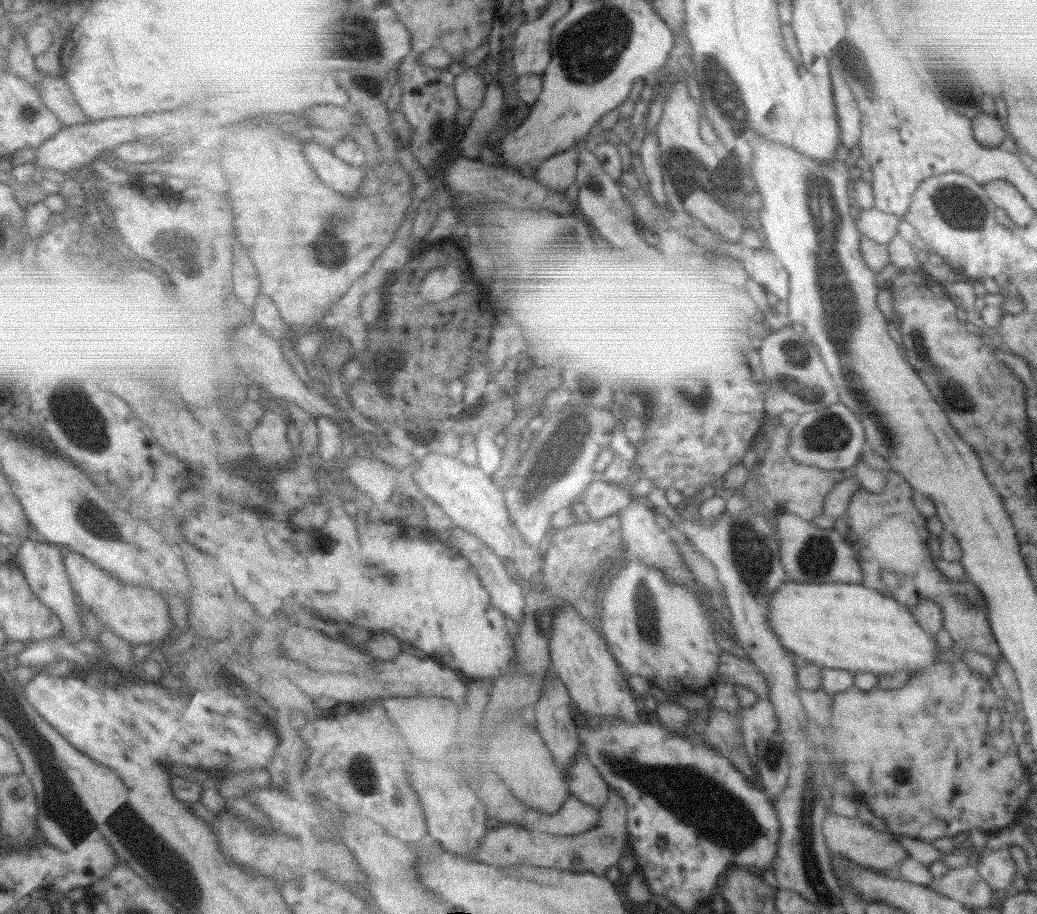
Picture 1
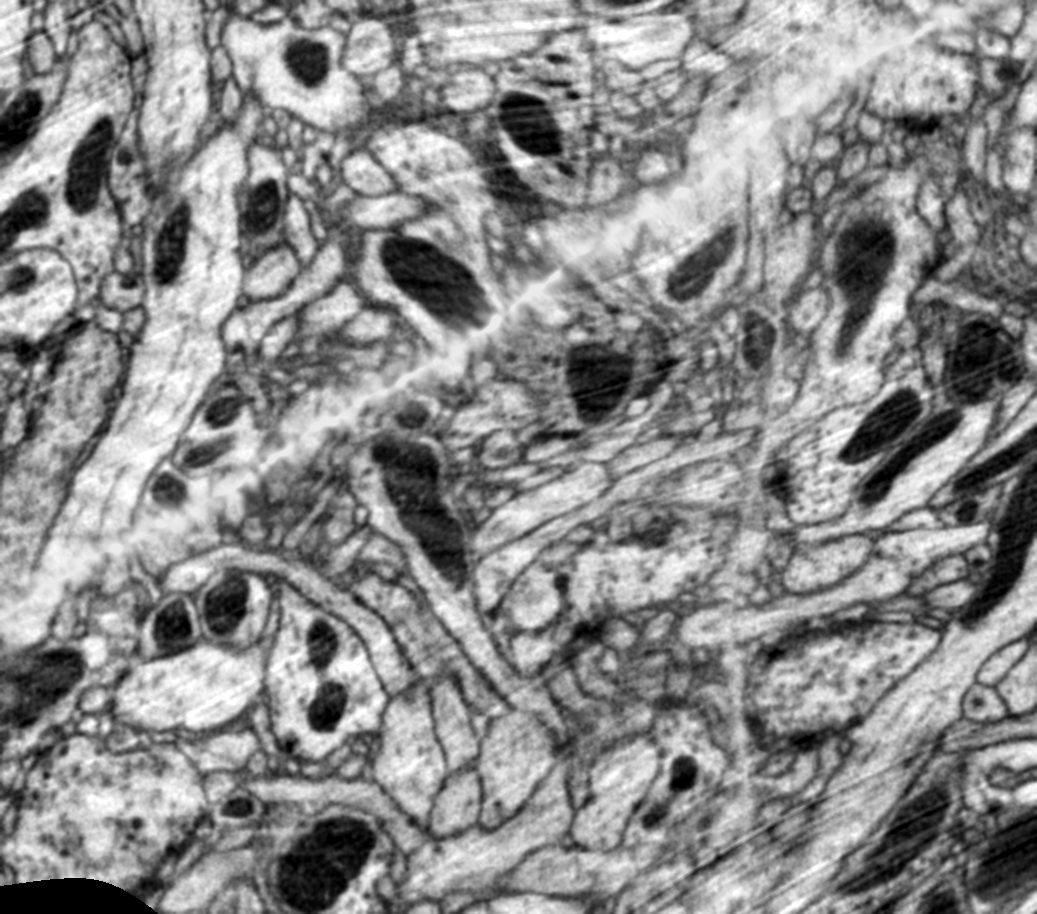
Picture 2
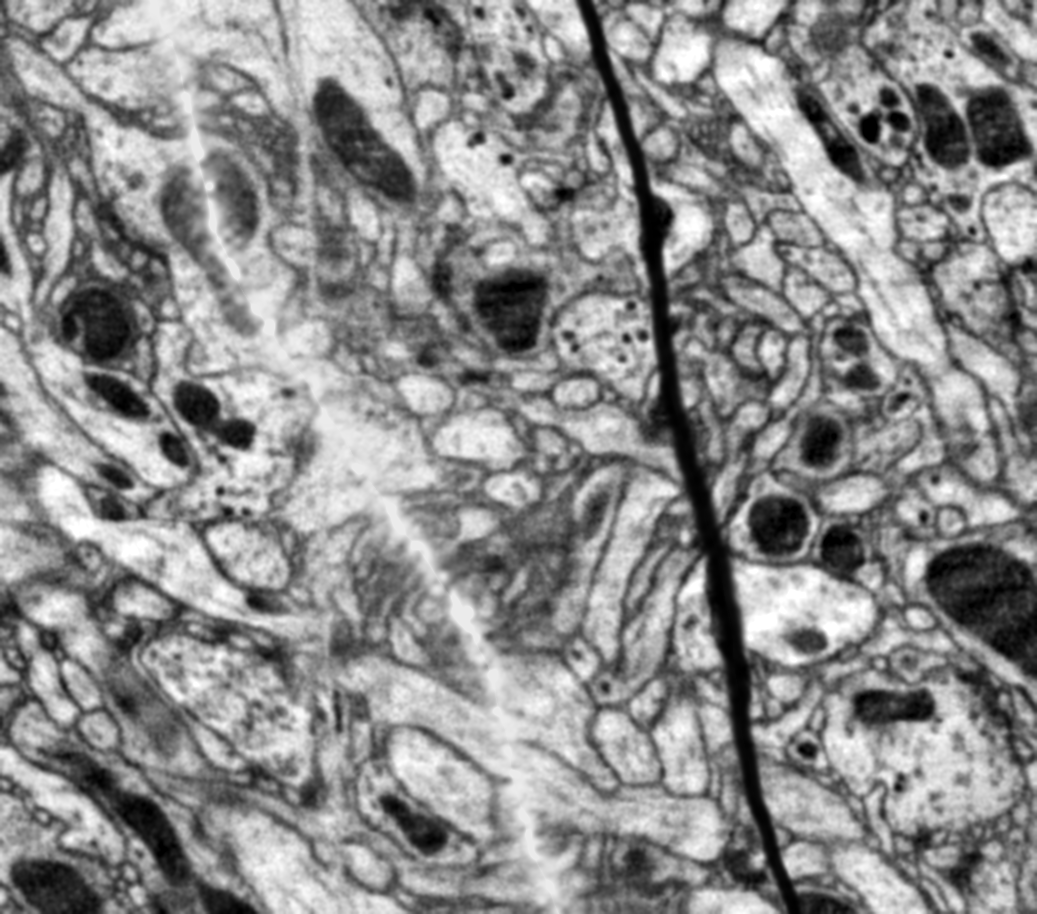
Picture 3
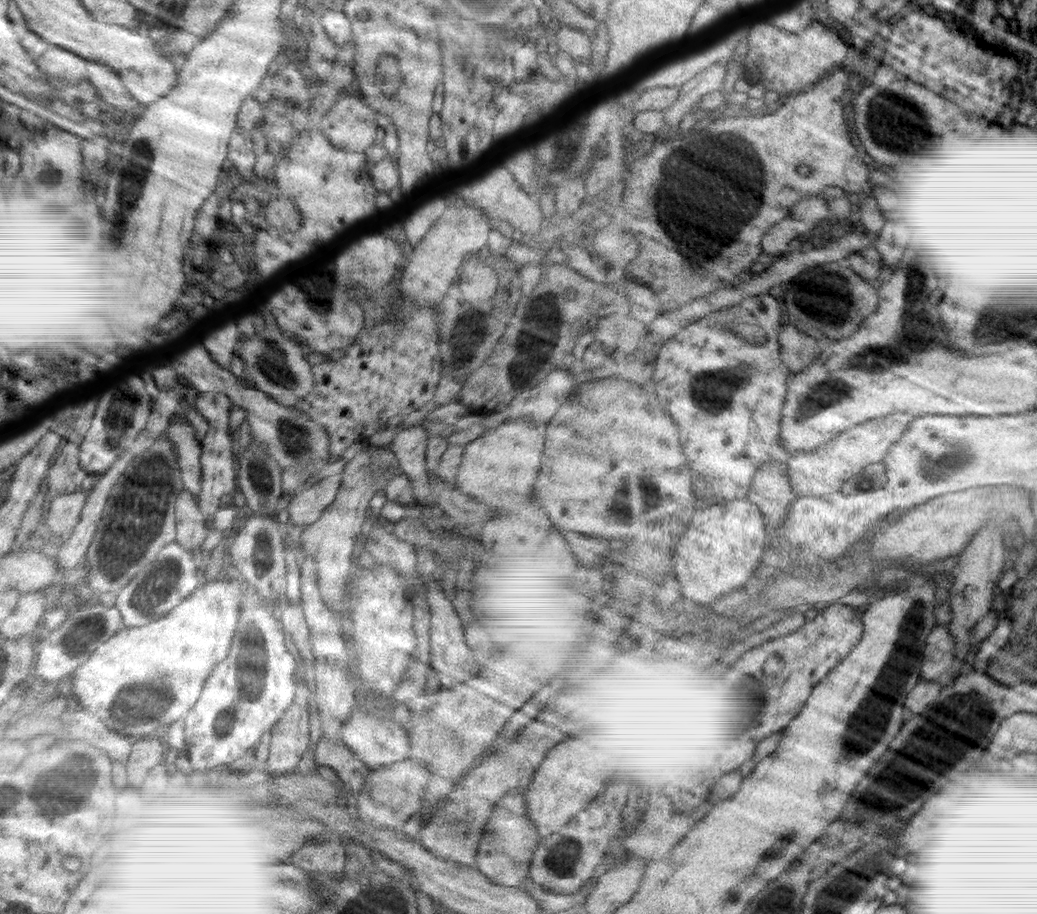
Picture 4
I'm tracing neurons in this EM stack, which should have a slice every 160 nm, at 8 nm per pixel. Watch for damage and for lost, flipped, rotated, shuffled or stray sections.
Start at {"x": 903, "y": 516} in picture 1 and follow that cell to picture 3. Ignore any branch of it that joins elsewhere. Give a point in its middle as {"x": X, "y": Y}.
{"x": 987, "y": 585}

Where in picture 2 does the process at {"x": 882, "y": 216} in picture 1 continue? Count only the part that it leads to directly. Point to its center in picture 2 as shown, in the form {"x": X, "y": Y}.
{"x": 123, "y": 292}

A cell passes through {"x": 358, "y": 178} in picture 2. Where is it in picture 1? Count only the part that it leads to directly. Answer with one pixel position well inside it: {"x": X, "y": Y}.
{"x": 564, "y": 169}

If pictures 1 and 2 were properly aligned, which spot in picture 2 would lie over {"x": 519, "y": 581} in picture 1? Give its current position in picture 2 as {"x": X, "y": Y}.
{"x": 445, "y": 609}

